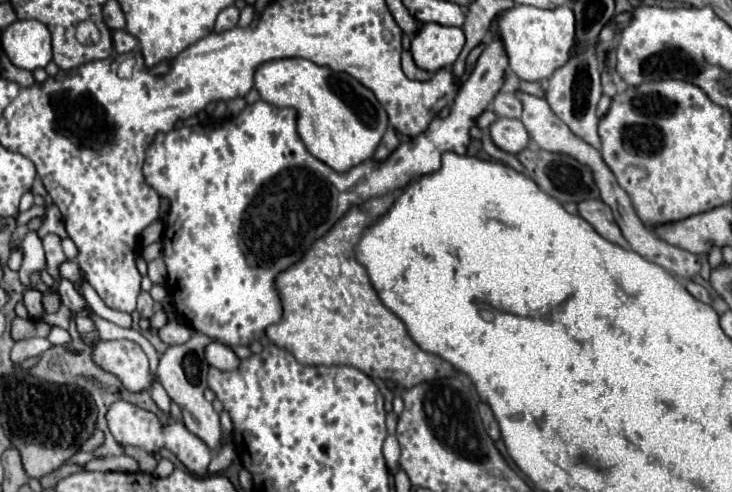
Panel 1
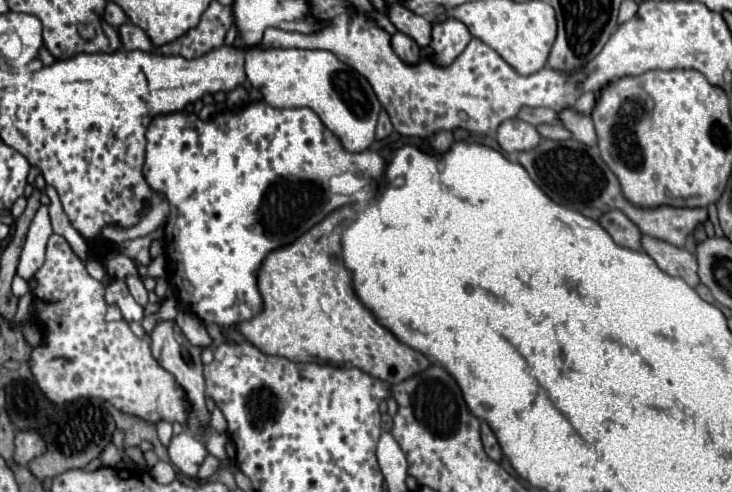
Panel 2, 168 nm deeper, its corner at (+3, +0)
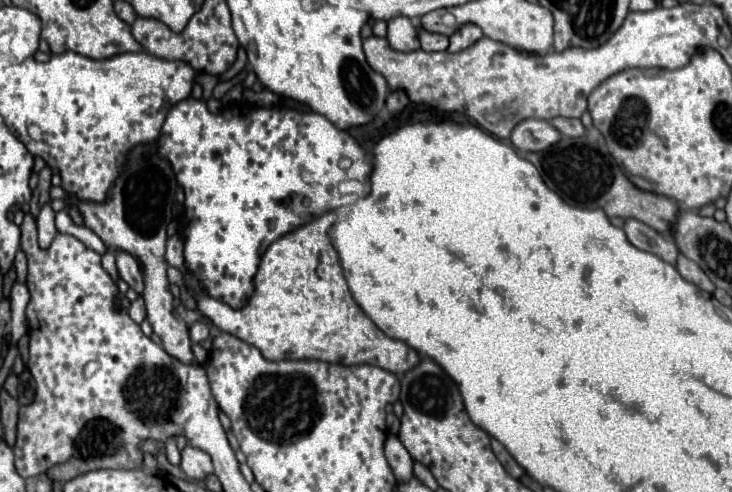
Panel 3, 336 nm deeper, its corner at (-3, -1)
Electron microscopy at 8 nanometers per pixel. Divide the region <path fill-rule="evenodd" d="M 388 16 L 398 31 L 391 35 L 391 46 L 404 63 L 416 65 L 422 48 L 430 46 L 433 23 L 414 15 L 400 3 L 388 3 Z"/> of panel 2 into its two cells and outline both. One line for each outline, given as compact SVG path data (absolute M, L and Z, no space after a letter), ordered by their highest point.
M388 3L388 16L391 23L395 25L398 31L409 35L416 41L419 48L427 48L432 40L433 23L430 23L425 17L414 15L409 9L402 7L400 3Z
M396 31L394 35L391 35L391 46L395 54L398 55L404 63L416 65L419 62L422 48L419 48L416 41L411 39L409 35L405 35L405 33L401 33L401 31Z

